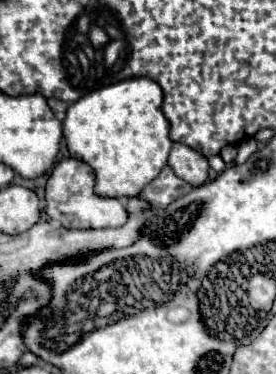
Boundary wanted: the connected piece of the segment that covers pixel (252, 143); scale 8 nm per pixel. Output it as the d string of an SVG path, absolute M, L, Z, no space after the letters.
M249 137L249 139L245 139L243 143L239 143L239 155L237 155L237 159L235 159L235 163L237 165L241 165L241 163L245 163L253 153L257 151L257 141L253 139L253 137Z

